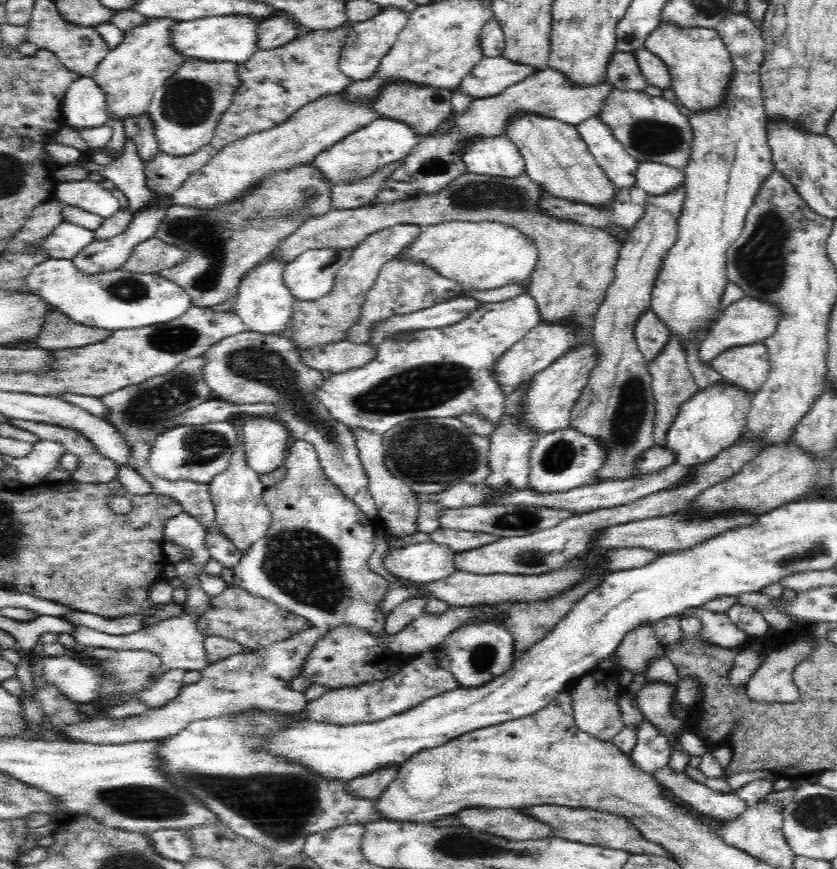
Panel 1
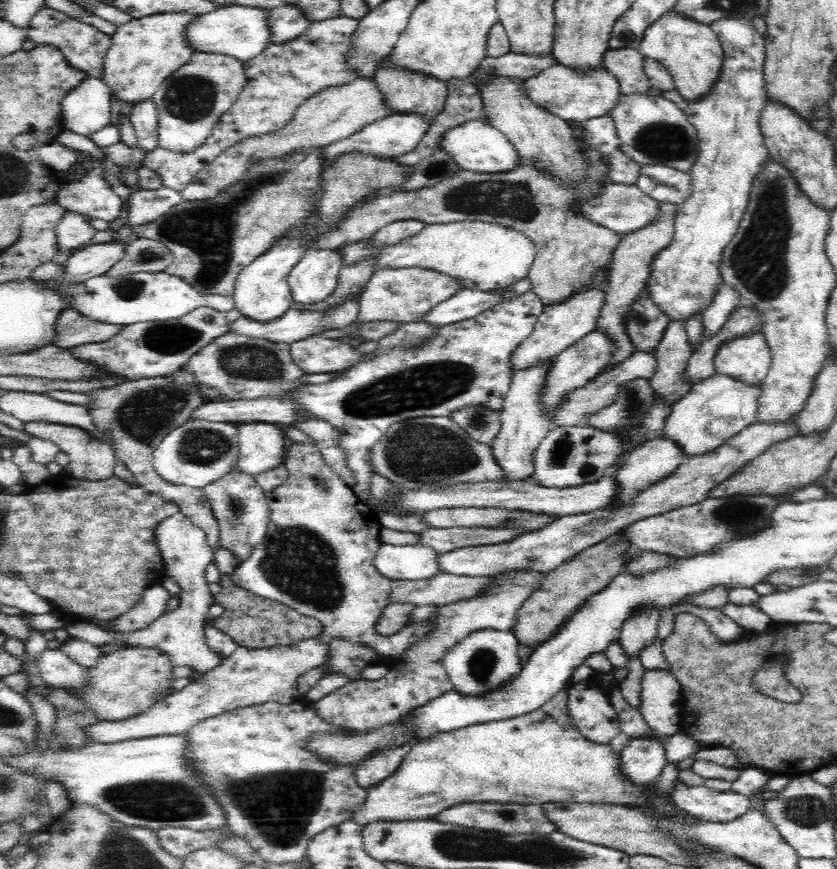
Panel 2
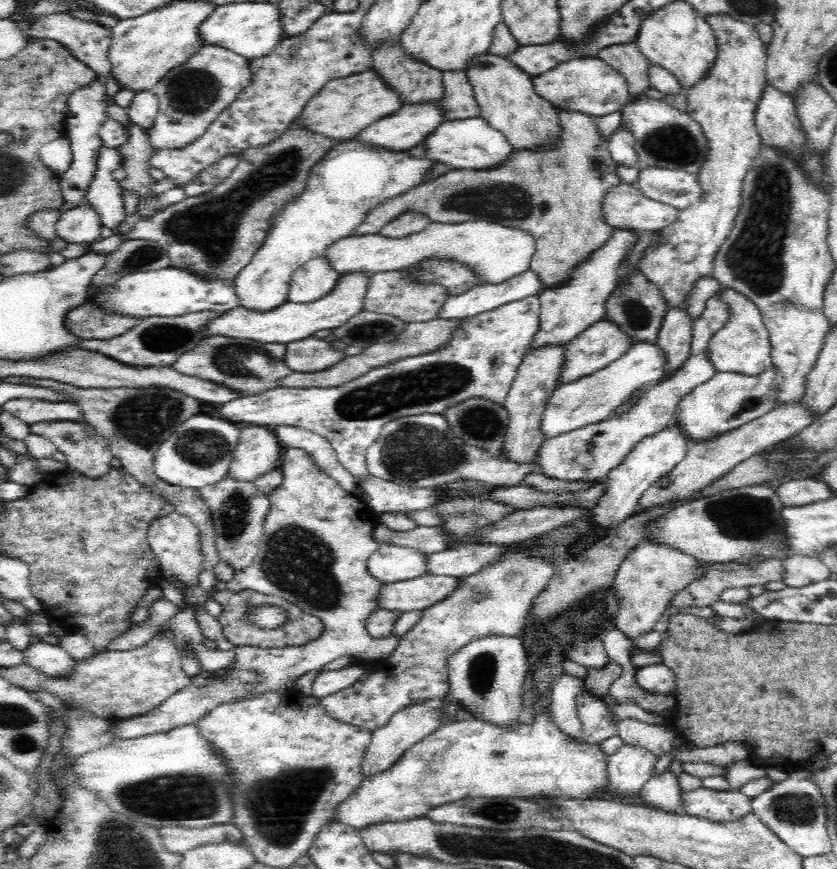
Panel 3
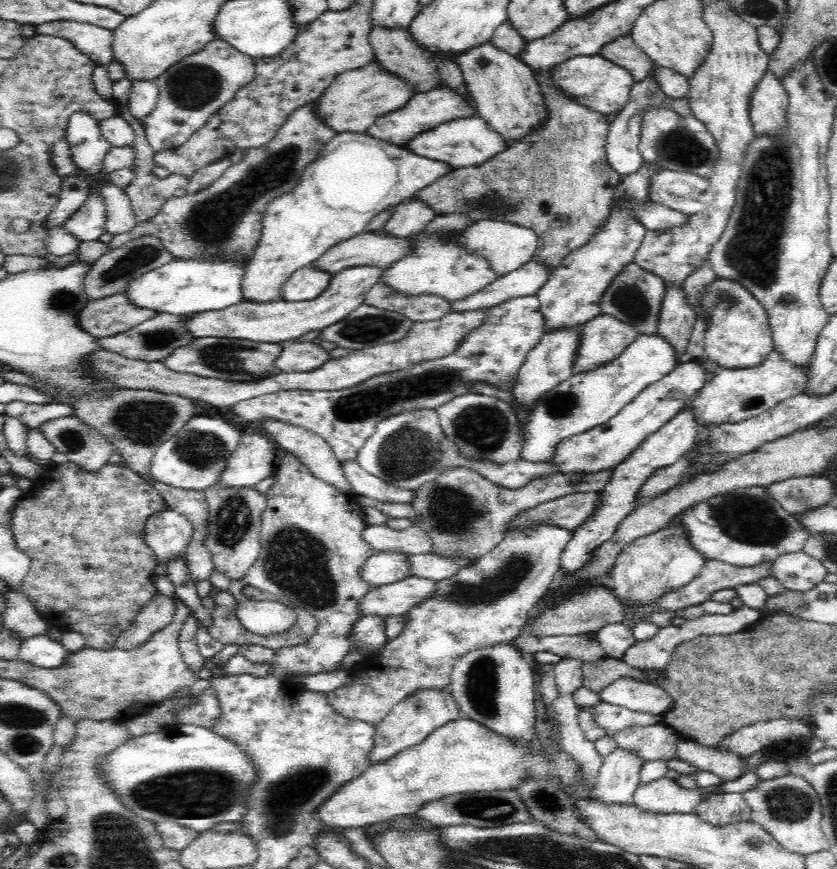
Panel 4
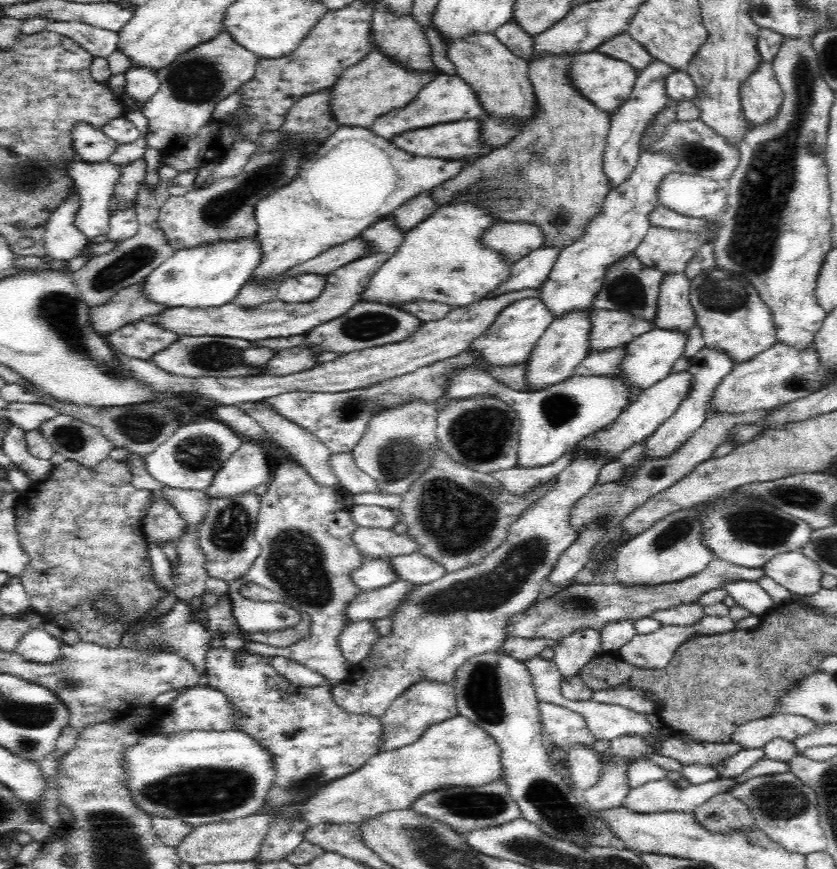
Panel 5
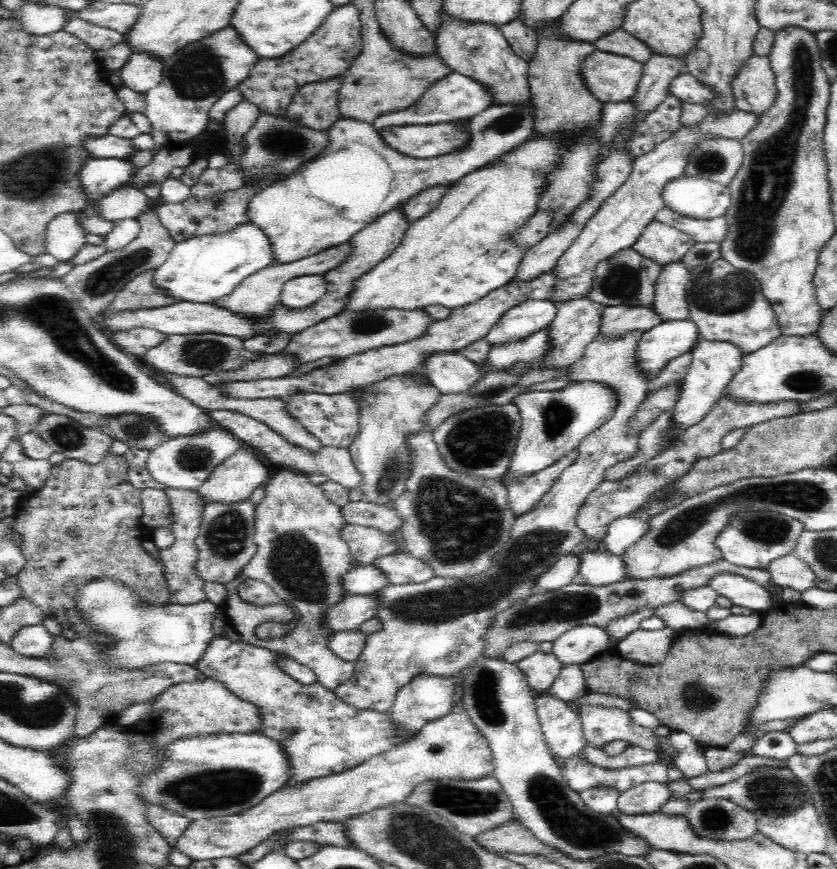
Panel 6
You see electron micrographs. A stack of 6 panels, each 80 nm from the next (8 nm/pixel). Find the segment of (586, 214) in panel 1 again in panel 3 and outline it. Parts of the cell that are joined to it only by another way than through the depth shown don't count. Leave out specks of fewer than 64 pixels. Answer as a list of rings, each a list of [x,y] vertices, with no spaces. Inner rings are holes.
[[[621,182],[610,188],[602,202],[602,215],[612,228],[624,227],[638,233],[661,230],[672,224],[679,209],[652,200],[635,184]]]

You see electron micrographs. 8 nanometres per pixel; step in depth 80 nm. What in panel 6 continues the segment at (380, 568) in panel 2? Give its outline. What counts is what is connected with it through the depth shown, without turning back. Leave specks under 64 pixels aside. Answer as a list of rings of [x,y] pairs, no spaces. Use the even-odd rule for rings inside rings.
[[[373,563],[354,567],[341,581],[342,588],[348,595],[376,593],[388,583],[388,577]]]

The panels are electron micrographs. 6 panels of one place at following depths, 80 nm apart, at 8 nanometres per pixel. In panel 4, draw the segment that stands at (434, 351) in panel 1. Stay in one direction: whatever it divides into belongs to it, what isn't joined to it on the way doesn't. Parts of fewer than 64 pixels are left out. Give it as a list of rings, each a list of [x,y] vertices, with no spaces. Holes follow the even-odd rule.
[[[538,296],[518,297],[490,308],[487,313],[487,320],[458,345],[458,350],[454,350],[444,358],[428,360],[406,371],[377,375],[374,379],[360,382],[360,384],[344,388],[344,390],[282,390],[256,396],[256,398],[250,398],[250,400],[242,400],[242,402],[234,404],[230,409],[242,419],[257,425],[262,419],[274,418],[306,428],[308,431],[314,432],[322,439],[325,439],[340,462],[354,461],[357,456],[356,452],[376,432],[376,424],[379,424],[387,416],[394,416],[402,411],[421,408],[436,410],[441,404],[446,404],[449,400],[455,399],[456,396],[472,393],[471,388],[476,381],[490,383],[490,385],[496,385],[498,389],[510,391],[512,387],[510,387],[509,382],[511,379],[517,378],[520,368],[527,360],[527,355],[545,336],[546,326]]]

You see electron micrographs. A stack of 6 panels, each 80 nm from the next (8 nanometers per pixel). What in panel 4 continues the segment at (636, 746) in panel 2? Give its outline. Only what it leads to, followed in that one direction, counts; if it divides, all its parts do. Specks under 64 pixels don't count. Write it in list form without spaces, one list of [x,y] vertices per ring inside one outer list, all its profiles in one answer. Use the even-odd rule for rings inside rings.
[[[617,748],[603,757],[594,788],[590,788],[588,800],[604,804],[629,805],[634,792],[640,786],[640,769],[643,758],[631,750]]]

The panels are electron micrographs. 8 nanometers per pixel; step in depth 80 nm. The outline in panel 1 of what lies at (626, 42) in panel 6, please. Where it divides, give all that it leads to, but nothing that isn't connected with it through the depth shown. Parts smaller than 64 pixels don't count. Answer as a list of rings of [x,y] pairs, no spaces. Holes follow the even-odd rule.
[[[614,50],[607,66],[607,79],[622,91],[641,92],[648,86],[634,52]]]

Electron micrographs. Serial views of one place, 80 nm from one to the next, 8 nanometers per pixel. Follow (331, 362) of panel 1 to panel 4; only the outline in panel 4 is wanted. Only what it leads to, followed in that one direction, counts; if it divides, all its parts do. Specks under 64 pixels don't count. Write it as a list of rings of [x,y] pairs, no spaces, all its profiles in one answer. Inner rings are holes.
[[[318,341],[300,342],[284,344],[282,354],[276,360],[276,369],[280,370],[280,373],[284,372],[312,372],[316,368],[320,368],[322,364],[326,364],[328,360],[332,360],[330,352],[323,349]]]

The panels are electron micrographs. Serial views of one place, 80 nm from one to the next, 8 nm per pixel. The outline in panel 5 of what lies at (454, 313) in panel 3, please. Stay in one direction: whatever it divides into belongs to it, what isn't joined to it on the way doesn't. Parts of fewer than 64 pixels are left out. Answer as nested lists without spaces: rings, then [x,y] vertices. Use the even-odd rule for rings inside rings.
[[[542,245],[539,249],[529,252],[512,264],[508,280],[504,280],[486,297],[496,297],[506,294],[506,292],[520,292],[522,289],[542,286],[543,282],[548,280],[560,251],[560,247],[556,247],[556,245]]]

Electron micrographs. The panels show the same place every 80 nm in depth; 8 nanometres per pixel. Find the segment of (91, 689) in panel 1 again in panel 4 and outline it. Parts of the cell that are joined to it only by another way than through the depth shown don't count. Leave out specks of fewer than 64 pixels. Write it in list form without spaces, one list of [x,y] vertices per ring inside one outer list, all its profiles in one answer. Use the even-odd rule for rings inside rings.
[[[46,634],[28,637],[21,642],[19,648],[20,659],[42,668],[60,666],[66,660],[68,653],[61,641],[56,641]]]

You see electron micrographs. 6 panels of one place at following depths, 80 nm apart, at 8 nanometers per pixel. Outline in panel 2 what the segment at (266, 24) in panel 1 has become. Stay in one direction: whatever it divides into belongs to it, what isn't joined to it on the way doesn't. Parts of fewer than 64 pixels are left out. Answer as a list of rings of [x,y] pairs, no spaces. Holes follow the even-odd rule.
[[[283,4],[268,10],[268,27],[270,27],[270,43],[282,44],[294,40],[310,26],[308,17],[304,17],[302,8],[292,4]]]

